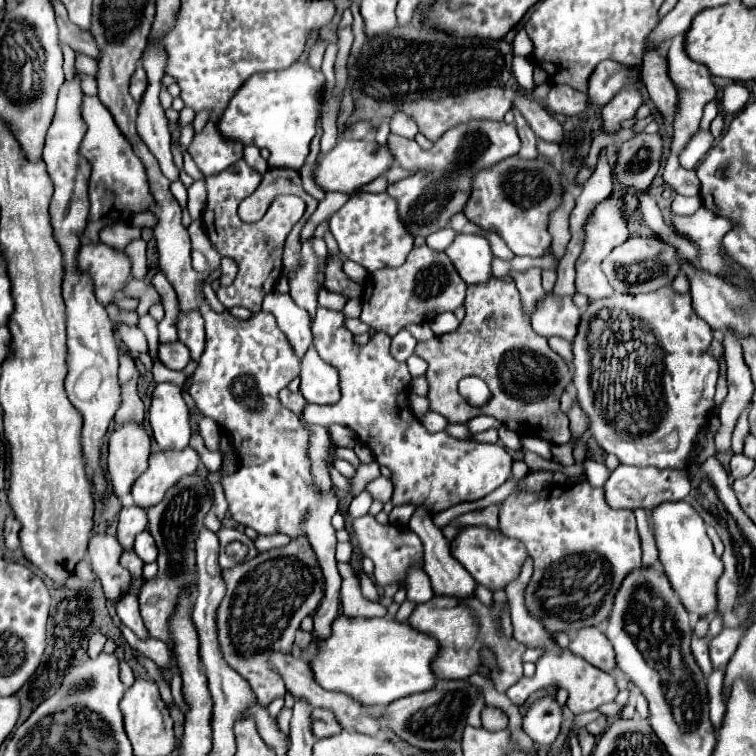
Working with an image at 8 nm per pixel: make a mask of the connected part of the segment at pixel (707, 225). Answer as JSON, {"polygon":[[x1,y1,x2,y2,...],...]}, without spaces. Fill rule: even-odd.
{"polygon":[[700,208,692,216,672,214,672,226,698,246,698,262,702,270,714,276,734,274,734,270,722,258,722,238,734,228,732,220,718,216,708,208]]}

